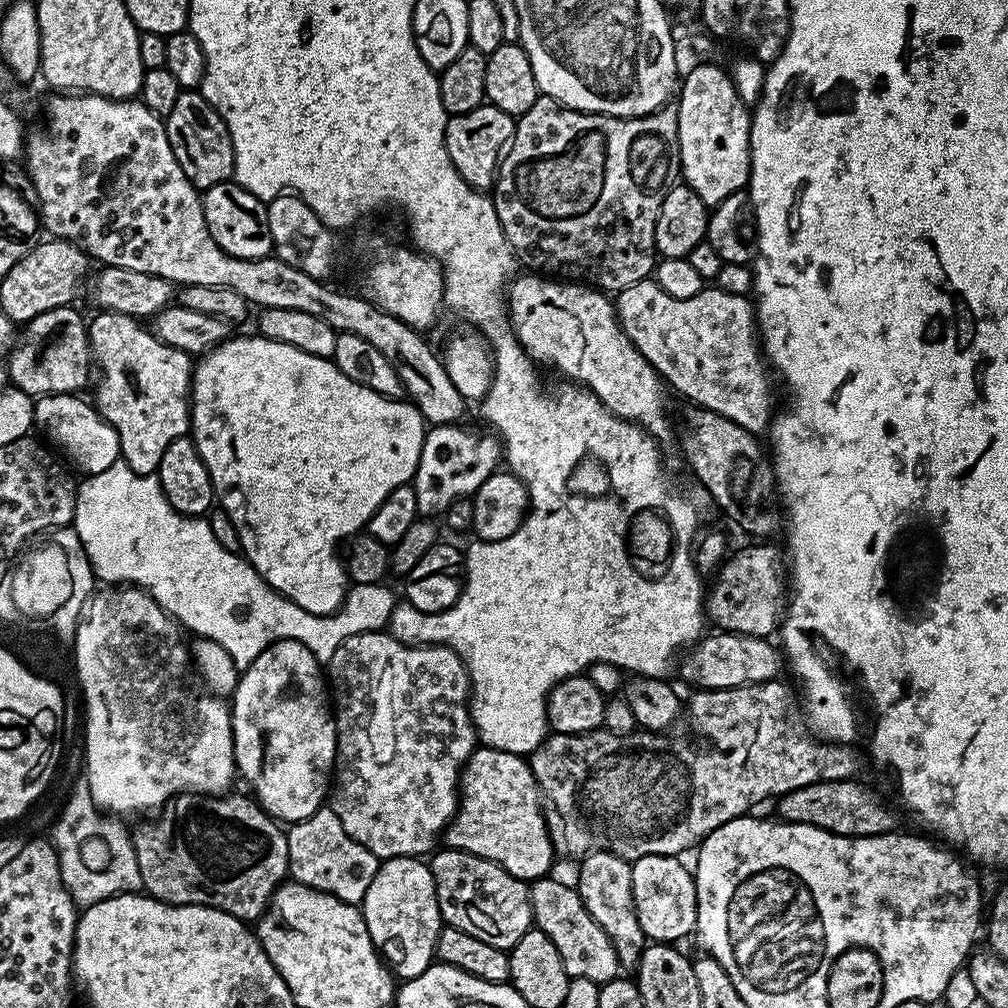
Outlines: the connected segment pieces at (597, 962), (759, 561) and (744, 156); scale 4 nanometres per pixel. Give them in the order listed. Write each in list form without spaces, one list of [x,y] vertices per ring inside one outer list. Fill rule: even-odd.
[[[545,878],[531,881],[528,893],[532,903],[532,918],[535,927],[541,928],[558,946],[558,954],[562,954],[562,966],[566,966],[566,974],[569,978],[590,978],[590,982],[602,985],[617,979],[618,970],[622,965],[606,930],[594,922],[590,910],[582,902],[579,891],[560,880]]]
[[[752,542],[749,548],[740,548],[736,553],[729,555],[727,559],[719,565],[715,573],[716,581],[712,588],[707,589],[704,601],[704,610],[709,621],[712,620],[715,626],[722,632],[736,632],[740,636],[763,636],[771,637],[779,629],[786,611],[786,556],[780,552],[772,542]]]
[[[700,64],[697,68],[692,68],[688,72],[688,77],[683,77],[682,83],[678,88],[678,100],[680,96],[680,104],[675,105],[678,114],[678,146],[680,147],[680,175],[683,183],[694,190],[694,194],[698,194],[698,198],[702,198],[702,202],[709,206],[720,204],[726,198],[730,198],[730,194],[745,191],[748,187],[748,175],[750,174],[750,126],[752,125],[752,117],[750,115],[749,105],[742,102],[742,98],[738,94],[738,90],[734,86],[731,75],[727,71],[724,72],[716,64]]]

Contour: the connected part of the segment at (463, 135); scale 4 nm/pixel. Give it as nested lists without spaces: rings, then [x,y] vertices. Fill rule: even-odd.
[[[487,102],[479,104],[466,114],[449,116],[444,141],[446,154],[450,154],[450,162],[454,162],[454,170],[462,174],[462,178],[470,187],[477,190],[491,189],[496,182],[496,169],[500,167],[500,157],[515,129],[516,120],[513,116]]]

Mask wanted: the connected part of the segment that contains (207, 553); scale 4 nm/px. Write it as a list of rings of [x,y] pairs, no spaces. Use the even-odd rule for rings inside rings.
[[[121,459],[115,460],[107,470],[102,470],[102,474],[94,474],[79,481],[76,490],[74,527],[88,555],[92,575],[97,581],[105,580],[103,583],[108,586],[135,586],[141,588],[144,592],[148,592],[150,598],[154,598],[154,602],[158,602],[158,606],[162,606],[162,610],[168,613],[180,625],[181,629],[187,630],[189,633],[192,631],[191,635],[201,640],[218,642],[218,646],[222,646],[222,650],[226,650],[226,654],[230,654],[230,658],[236,663],[237,669],[240,670],[248,668],[250,662],[254,662],[254,658],[258,658],[258,654],[262,654],[262,650],[266,650],[276,640],[302,642],[302,646],[306,646],[306,650],[310,650],[310,654],[314,654],[316,660],[321,662],[330,661],[334,658],[334,650],[338,650],[338,646],[342,646],[342,642],[346,642],[346,638],[354,638],[358,634],[366,634],[367,632],[385,631],[390,622],[390,614],[394,614],[394,606],[398,602],[398,596],[395,596],[387,588],[387,583],[352,584],[347,594],[344,595],[344,601],[341,602],[339,610],[331,612],[329,616],[319,616],[318,614],[310,614],[310,610],[302,610],[302,606],[290,602],[282,593],[275,592],[258,574],[258,570],[254,570],[252,563],[245,560],[240,552],[226,550],[226,546],[222,546],[222,542],[218,542],[218,538],[214,538],[214,530],[207,519],[198,516],[183,516],[178,510],[174,510],[174,506],[170,506],[159,479],[155,475],[137,476],[136,472],[130,470],[130,466]]]

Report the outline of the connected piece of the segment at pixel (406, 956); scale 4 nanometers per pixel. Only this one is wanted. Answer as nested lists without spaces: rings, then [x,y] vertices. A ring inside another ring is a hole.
[[[395,856],[383,861],[374,874],[374,882],[370,882],[370,890],[366,890],[362,911],[373,944],[401,981],[418,978],[418,974],[434,963],[442,921],[434,890],[434,874],[423,859]]]

